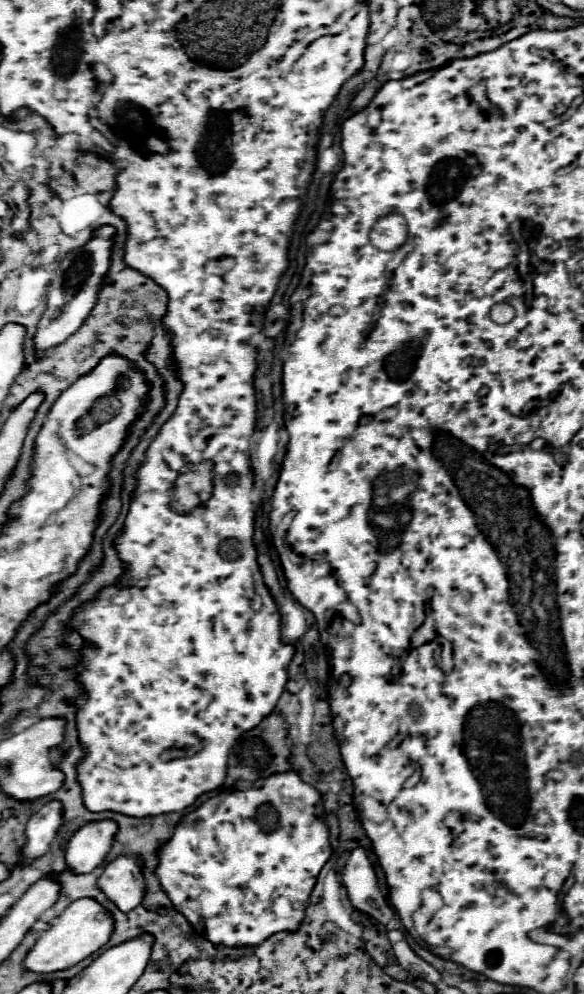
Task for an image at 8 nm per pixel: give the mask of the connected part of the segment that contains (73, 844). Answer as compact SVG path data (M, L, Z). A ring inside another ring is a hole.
M113 819L85 823L67 843L67 865L79 873L91 873L109 853L119 825Z

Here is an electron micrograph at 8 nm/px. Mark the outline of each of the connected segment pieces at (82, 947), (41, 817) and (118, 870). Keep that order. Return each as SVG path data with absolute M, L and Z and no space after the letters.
M83 897L73 901L57 919L55 925L51 925L35 943L35 947L29 951L25 959L25 967L37 973L51 973L61 971L67 967L73 967L75 963L83 961L91 953L99 951L111 937L115 929L115 921L111 913L93 897Z
M51 799L27 823L27 831L25 831L27 845L23 849L25 859L31 861L47 853L61 825L63 825L63 805L57 799Z
M139 855L117 857L99 875L99 887L121 911L135 909L145 899L143 859Z

